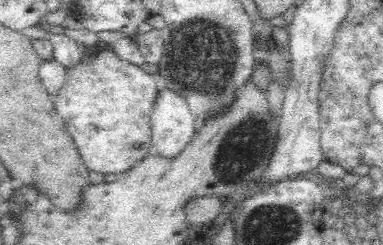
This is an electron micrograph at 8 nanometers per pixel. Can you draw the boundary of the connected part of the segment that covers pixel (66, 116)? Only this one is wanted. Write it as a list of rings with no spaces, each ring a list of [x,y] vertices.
[[[102,49],[102,51],[90,50],[88,54],[80,59],[76,67],[70,67],[66,71],[64,87],[56,95],[56,113],[64,119],[68,133],[74,137],[84,163],[88,169],[96,173],[122,173],[132,169],[138,161],[142,161],[148,155],[150,147],[150,113],[152,105],[158,97],[158,83],[154,75],[146,73],[143,68],[128,59],[120,59],[113,51]]]

